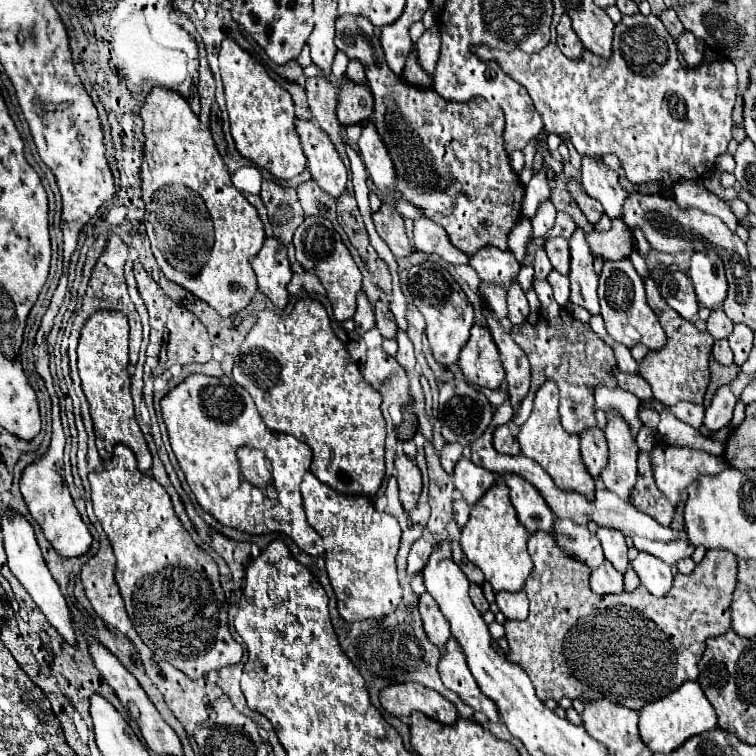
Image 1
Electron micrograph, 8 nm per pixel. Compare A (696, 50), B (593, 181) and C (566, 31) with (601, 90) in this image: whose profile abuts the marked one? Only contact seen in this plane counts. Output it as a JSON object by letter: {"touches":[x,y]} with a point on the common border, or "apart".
{"A":{"touches":[696,66]},"B":{"touches":[592,155]},"C":{"touches":[565,54]}}

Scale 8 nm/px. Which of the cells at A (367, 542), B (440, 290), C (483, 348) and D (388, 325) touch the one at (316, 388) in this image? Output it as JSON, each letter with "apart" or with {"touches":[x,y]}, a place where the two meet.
{"A":{"touches":[340,492]},"B":"apart","C":"apart","D":"apart"}

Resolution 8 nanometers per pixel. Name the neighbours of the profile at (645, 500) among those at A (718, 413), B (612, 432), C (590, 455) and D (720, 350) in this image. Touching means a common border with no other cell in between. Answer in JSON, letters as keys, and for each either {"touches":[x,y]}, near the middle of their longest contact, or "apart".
{"A":"apart","B":{"touches":[636,476]},"C":"apart","D":"apart"}

